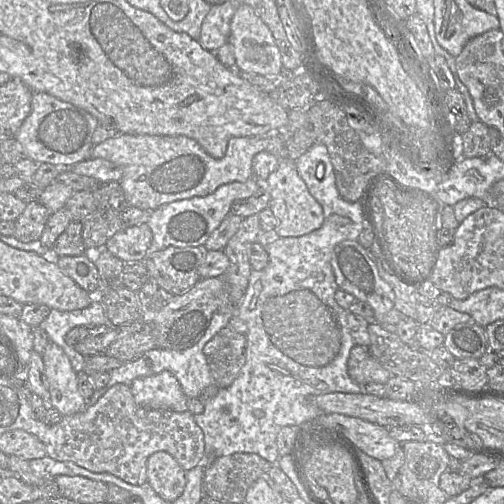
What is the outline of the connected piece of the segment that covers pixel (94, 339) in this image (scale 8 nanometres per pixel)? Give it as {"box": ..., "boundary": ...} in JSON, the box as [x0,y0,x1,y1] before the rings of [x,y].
{"box":[66,325,117,357],"boundary":[[[103,325],[95,328],[77,326],[66,335],[66,342],[85,357],[104,353],[116,339],[117,327]]]}

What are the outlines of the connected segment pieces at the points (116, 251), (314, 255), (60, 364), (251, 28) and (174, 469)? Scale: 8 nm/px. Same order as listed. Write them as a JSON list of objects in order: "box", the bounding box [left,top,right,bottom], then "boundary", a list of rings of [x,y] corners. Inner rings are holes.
[{"box":[104,222,152,263],"boundary":[[[144,222],[121,229],[106,242],[104,249],[124,263],[142,262],[150,253],[151,242],[152,232]]]},{"box":[106,145,364,468],"boundary":[[[325,145],[312,146],[303,155],[301,155],[293,162],[295,164],[298,175],[305,182],[308,191],[310,192],[312,197],[321,205],[323,209],[324,222],[321,225],[321,227],[308,234],[298,237],[278,237],[277,239],[266,245],[264,248],[266,249],[266,252],[268,254],[268,263],[266,267],[260,271],[255,271],[255,270],[251,271],[248,280],[248,286],[240,305],[237,308],[233,308],[233,309],[219,309],[216,313],[214,313],[204,335],[192,347],[187,348],[185,350],[168,350],[168,349],[156,347],[154,349],[148,350],[138,359],[129,362],[124,362],[122,366],[115,368],[109,372],[110,378],[106,385],[107,390],[115,384],[126,384],[130,386],[130,384],[137,378],[158,374],[163,371],[169,371],[177,378],[182,388],[182,391],[187,396],[187,398],[200,397],[202,392],[205,390],[205,388],[213,384],[211,372],[203,352],[203,348],[205,344],[208,341],[210,341],[223,327],[228,325],[230,318],[234,314],[236,314],[246,324],[247,326],[247,333],[245,334],[247,339],[246,360],[239,374],[237,375],[237,377],[229,387],[220,388],[215,396],[204,399],[204,411],[201,414],[193,415],[195,422],[203,431],[205,456],[203,457],[202,462],[199,465],[204,465],[204,468],[206,468],[215,458],[231,455],[235,453],[254,453],[259,455],[266,461],[268,461],[271,465],[276,464],[279,459],[276,439],[280,429],[285,426],[299,427],[304,423],[315,421],[318,417],[324,414],[315,404],[312,403],[312,397],[315,397],[317,395],[335,393],[335,392],[363,393],[364,386],[361,386],[356,382],[354,382],[348,374],[348,359],[350,356],[351,349],[353,348],[355,343],[352,336],[350,335],[347,326],[347,315],[349,311],[342,308],[335,300],[335,293],[338,289],[338,286],[336,284],[335,277],[333,275],[330,264],[333,249],[338,243],[344,240],[357,240],[359,235],[361,234],[363,230],[363,216],[361,212],[361,207],[358,201],[348,202],[340,196],[335,183],[335,174],[334,174],[333,165]],[[320,162],[324,164],[324,176],[322,179],[319,180],[316,177],[315,173],[316,173],[316,168]]]},{"box":[42,341,87,416],"boundary":[[[49,341],[42,359],[50,392],[50,405],[62,416],[84,411],[87,400],[79,391],[77,373],[64,350]]]},{"box":[229,4,283,75],"boundary":[[[246,4],[239,5],[230,21],[229,41],[233,48],[235,69],[258,75],[275,75],[283,70],[281,54],[271,31],[255,11]]]},{"box":[147,451,186,501],"boundary":[[[158,451],[147,460],[147,482],[164,500],[175,501],[184,491],[186,471],[165,451]]]}]

